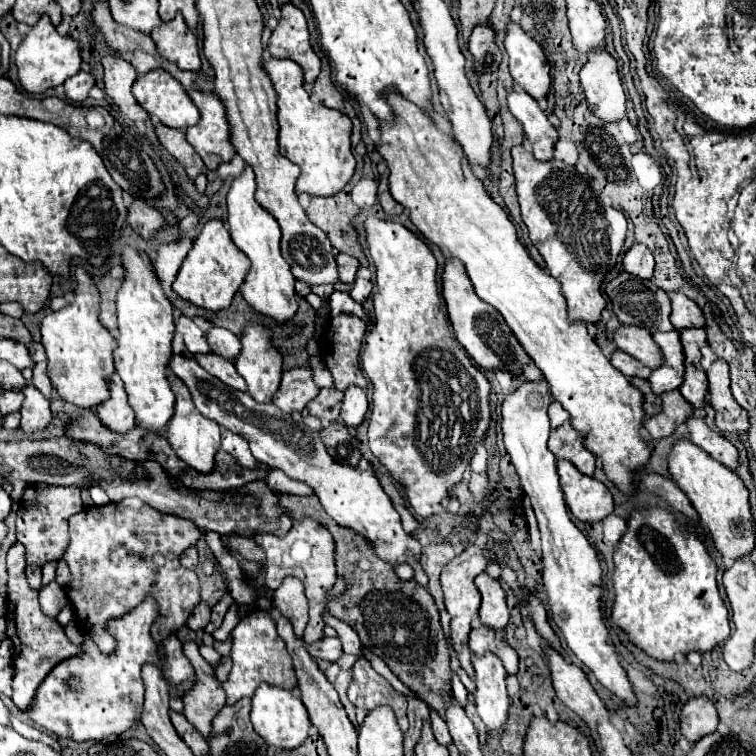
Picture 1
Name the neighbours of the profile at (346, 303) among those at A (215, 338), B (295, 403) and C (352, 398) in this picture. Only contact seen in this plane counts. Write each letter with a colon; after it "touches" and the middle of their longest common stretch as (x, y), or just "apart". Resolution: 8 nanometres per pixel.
A: apart
B: apart
C: apart

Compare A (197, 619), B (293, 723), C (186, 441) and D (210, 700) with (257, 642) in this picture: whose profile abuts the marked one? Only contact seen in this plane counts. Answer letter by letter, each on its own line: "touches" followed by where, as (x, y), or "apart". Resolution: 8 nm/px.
A: apart
B: touches (269, 683)
C: apart
D: touches (224, 693)

